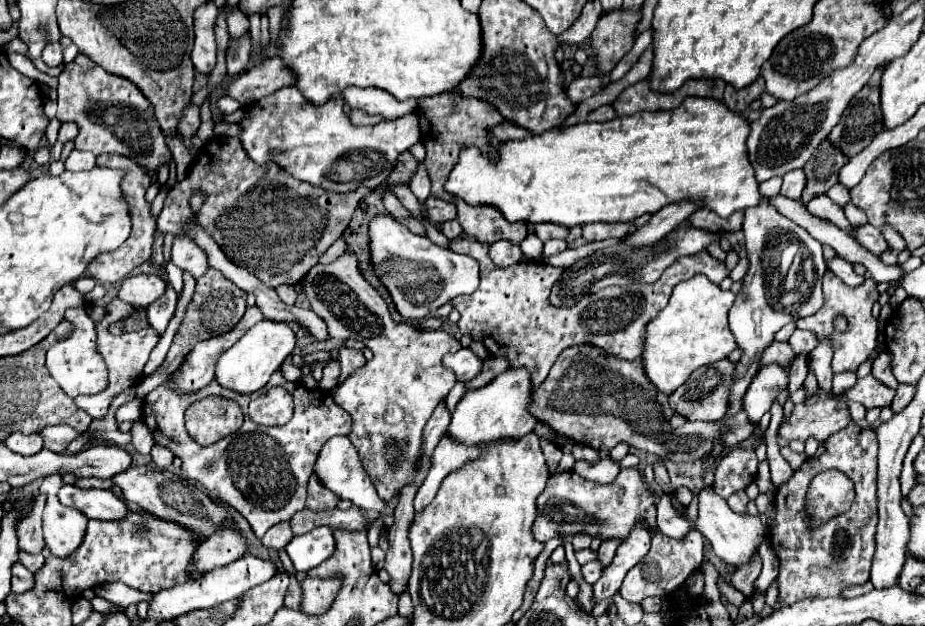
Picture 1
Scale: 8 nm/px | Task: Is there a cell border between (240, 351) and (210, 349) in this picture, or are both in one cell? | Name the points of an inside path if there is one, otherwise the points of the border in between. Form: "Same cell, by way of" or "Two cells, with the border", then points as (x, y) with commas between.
Two cells, with the border (214, 381), (215, 366), (221, 354), (231, 348), (235, 342), (238, 342), (245, 335), (245, 332), (252, 329), (257, 322), (262, 322), (264, 319)

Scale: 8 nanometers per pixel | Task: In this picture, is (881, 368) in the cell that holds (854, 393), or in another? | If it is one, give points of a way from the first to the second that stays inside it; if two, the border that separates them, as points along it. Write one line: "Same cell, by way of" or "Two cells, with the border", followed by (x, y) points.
Two cells, with the border (871, 374), (879, 382), (881, 382), (881, 384), (884, 384), (885, 386), (888, 386), (889, 388), (896, 390)

